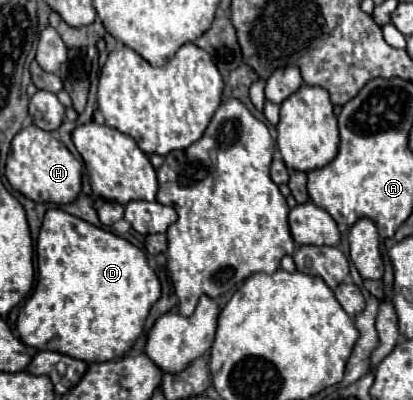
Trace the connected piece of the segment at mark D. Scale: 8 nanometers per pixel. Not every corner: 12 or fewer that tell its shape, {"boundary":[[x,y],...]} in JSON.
{"boundary":[[62,209],[40,227],[16,329],[124,357],[160,281],[146,253]]}

